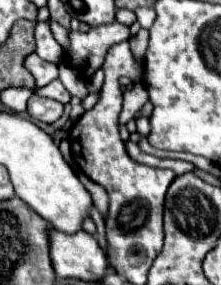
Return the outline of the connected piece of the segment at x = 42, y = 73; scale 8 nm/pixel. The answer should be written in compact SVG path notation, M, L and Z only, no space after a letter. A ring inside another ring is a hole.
M30 54L30 56L24 60L24 68L26 68L28 72L32 72L32 76L34 76L34 80L36 80L36 86L40 86L40 88L58 78L58 66L52 64L52 62L40 60L36 54Z

